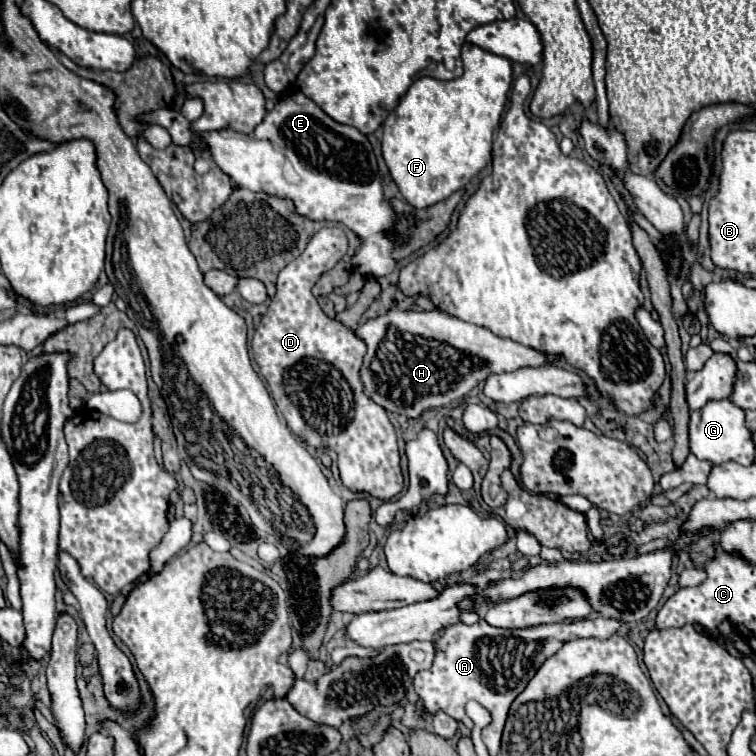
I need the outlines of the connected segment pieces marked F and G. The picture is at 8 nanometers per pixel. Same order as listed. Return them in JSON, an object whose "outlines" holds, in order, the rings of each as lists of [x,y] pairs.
{"outlines":[[[[465,44],[461,50],[463,76],[455,80],[419,78],[411,84],[399,106],[387,116],[383,124],[383,158],[395,180],[401,196],[413,208],[427,208],[453,192],[461,190],[475,174],[491,164],[491,142],[493,132],[501,122],[501,114],[511,88],[511,62],[503,56],[481,50],[479,46]]],[[[729,398],[723,400],[709,400],[703,408],[691,412],[689,422],[689,438],[691,438],[691,452],[699,460],[709,460],[715,466],[735,460],[743,466],[749,466],[755,456],[755,442],[751,430],[745,426],[745,410],[735,406]]]]}

